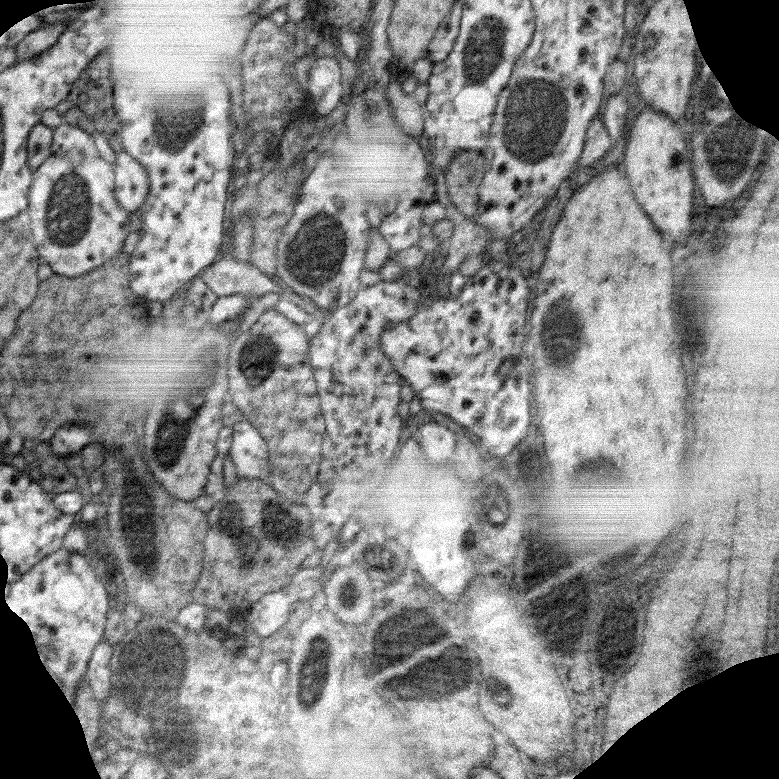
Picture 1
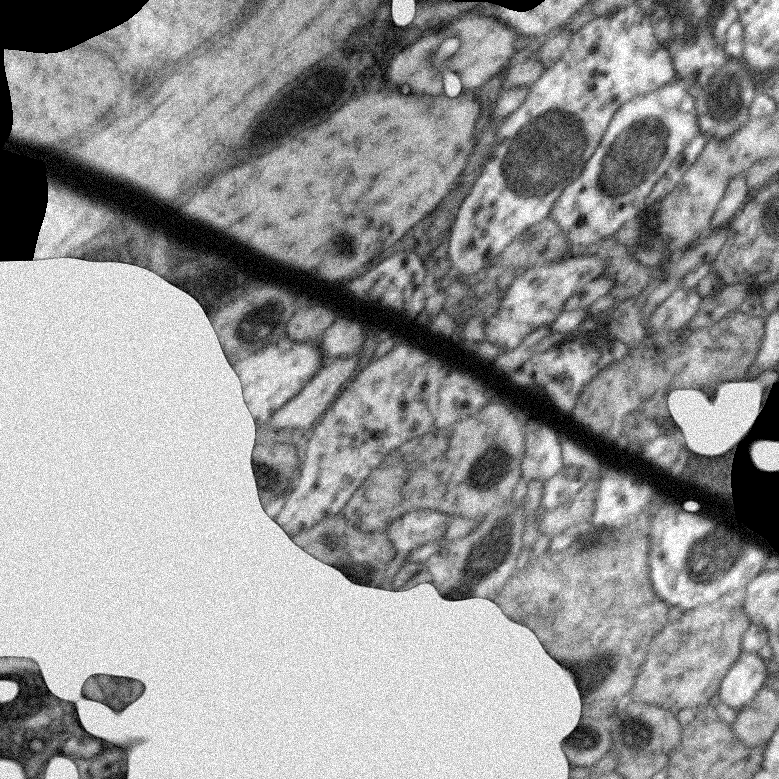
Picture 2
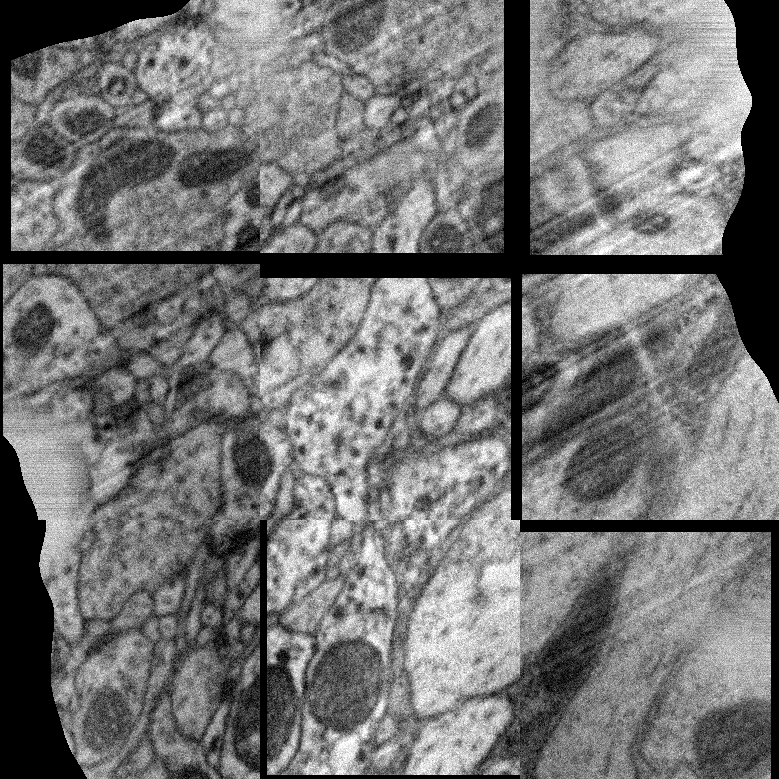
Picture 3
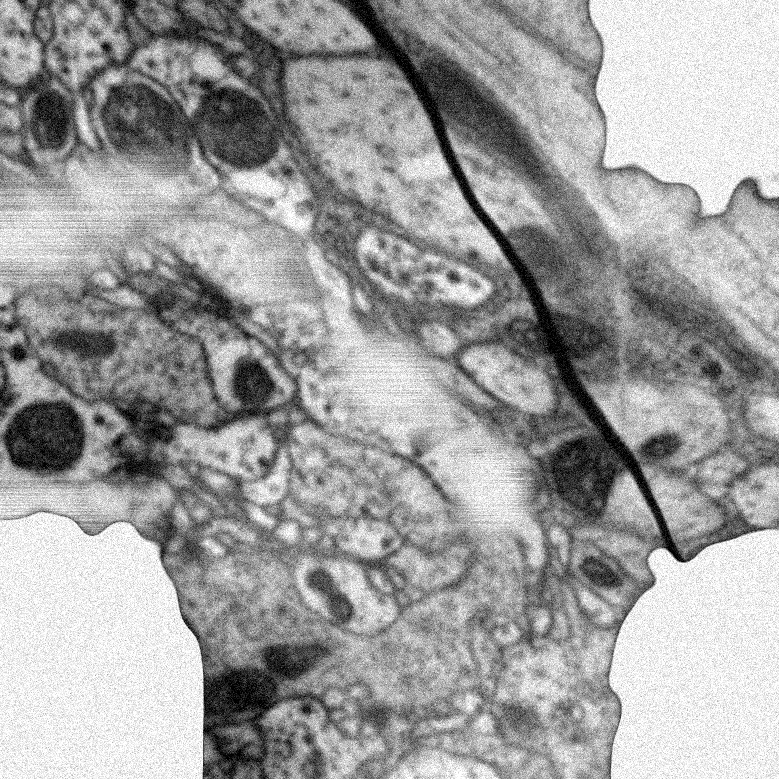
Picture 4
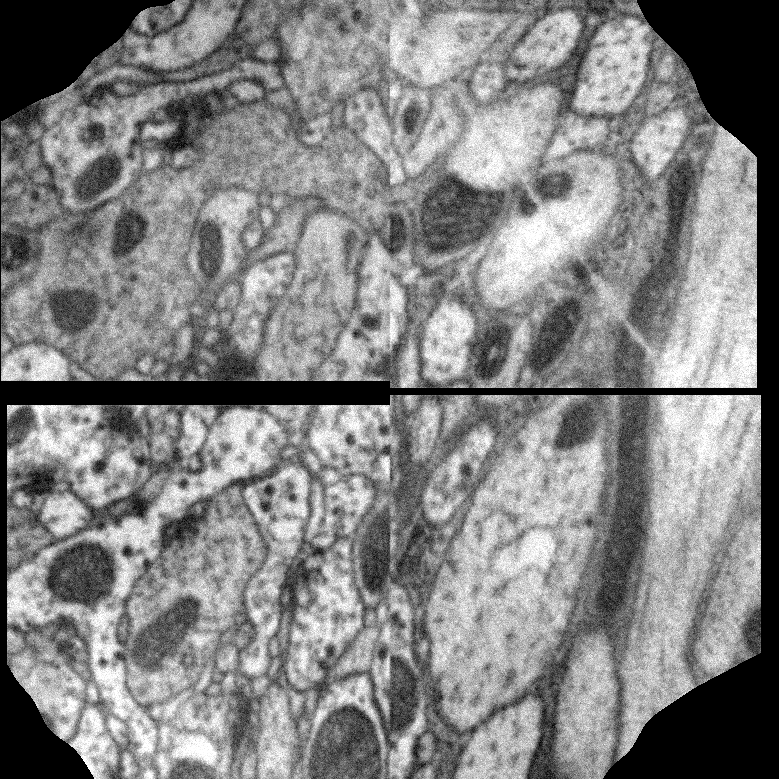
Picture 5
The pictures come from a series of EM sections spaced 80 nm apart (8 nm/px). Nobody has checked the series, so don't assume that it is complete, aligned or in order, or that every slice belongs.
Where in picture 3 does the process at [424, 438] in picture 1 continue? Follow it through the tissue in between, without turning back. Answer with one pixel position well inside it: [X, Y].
[436, 420]

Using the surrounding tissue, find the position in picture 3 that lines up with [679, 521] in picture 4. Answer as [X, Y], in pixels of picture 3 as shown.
[626, 151]

